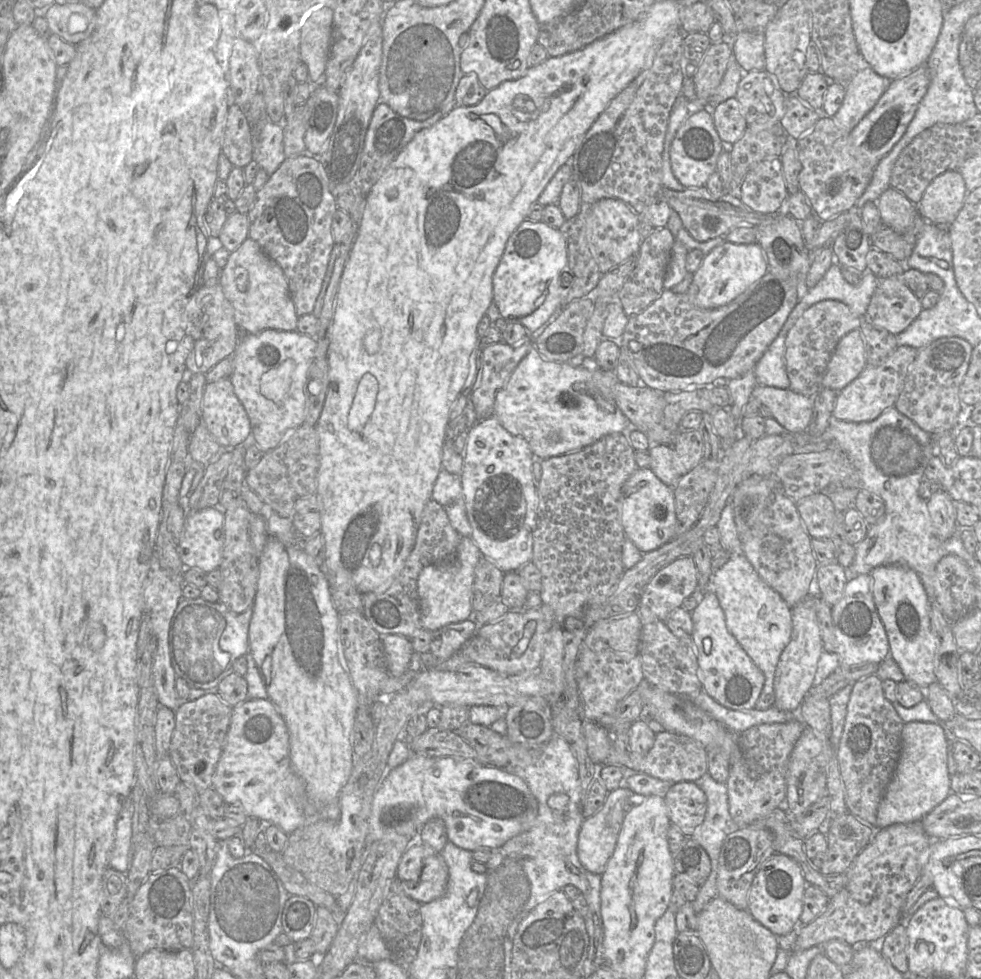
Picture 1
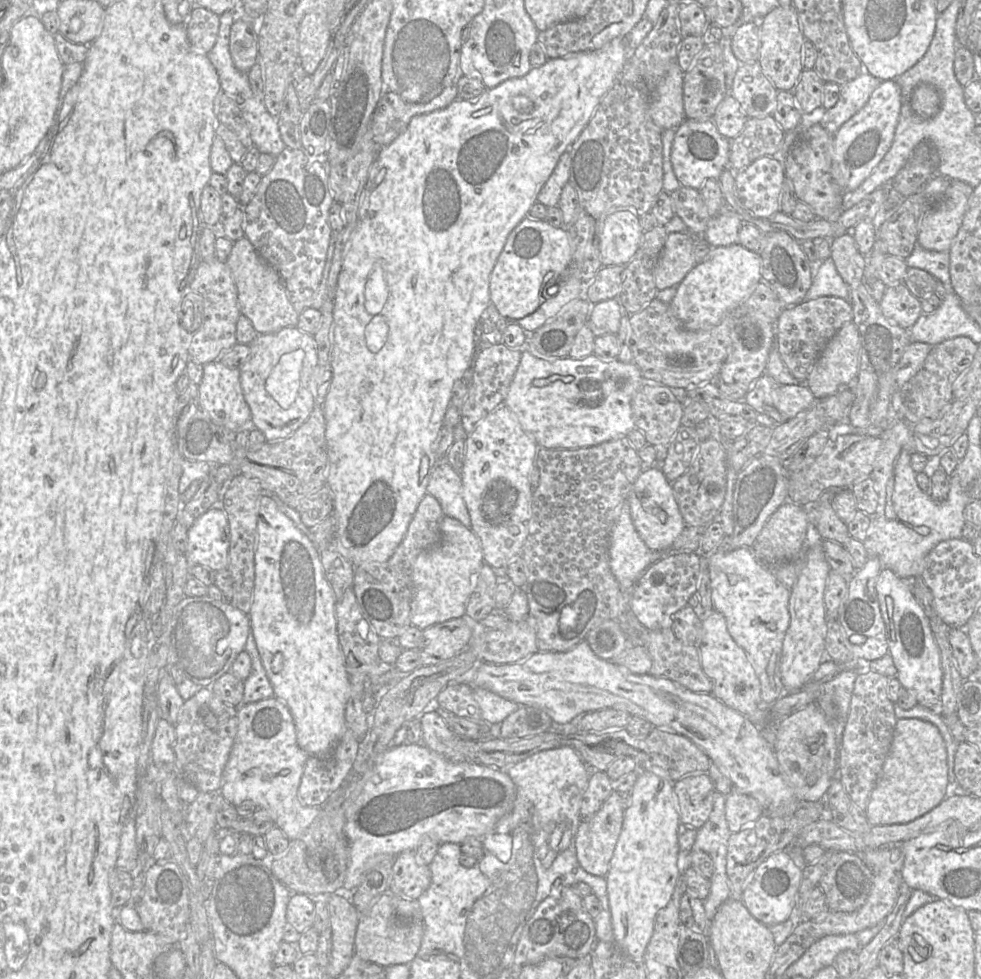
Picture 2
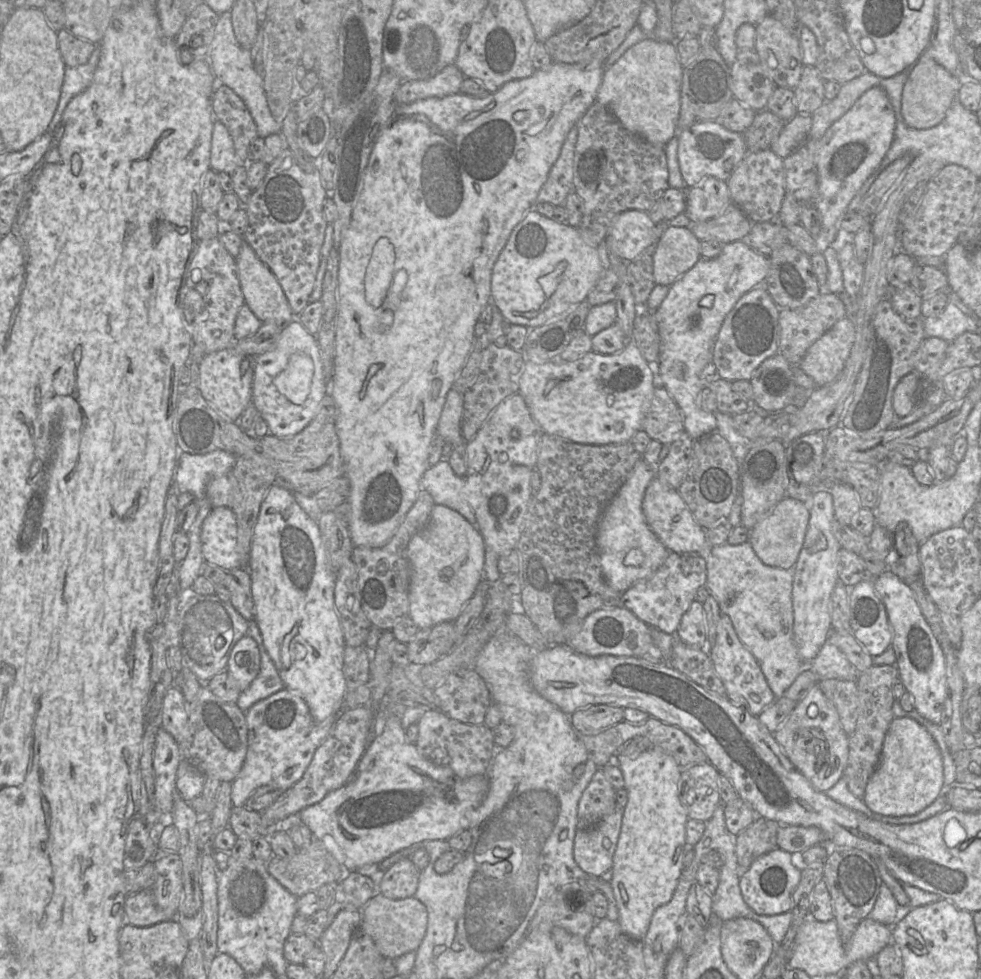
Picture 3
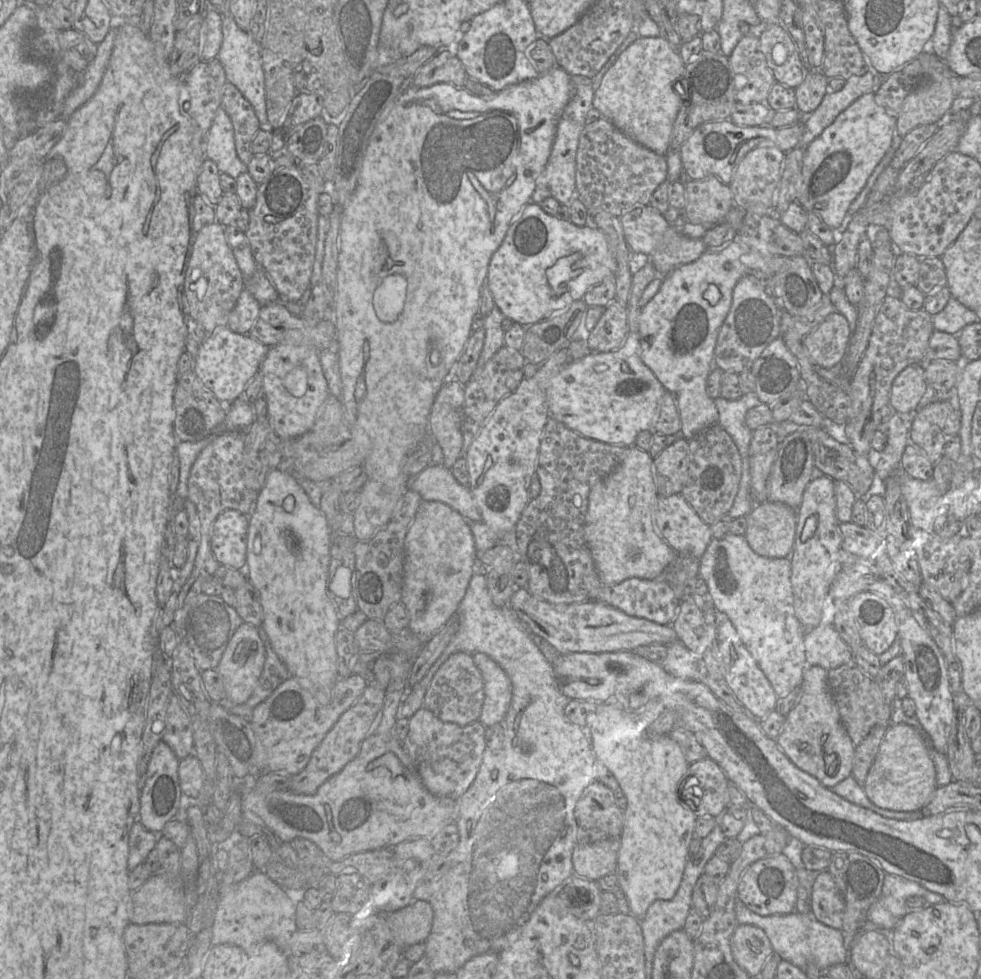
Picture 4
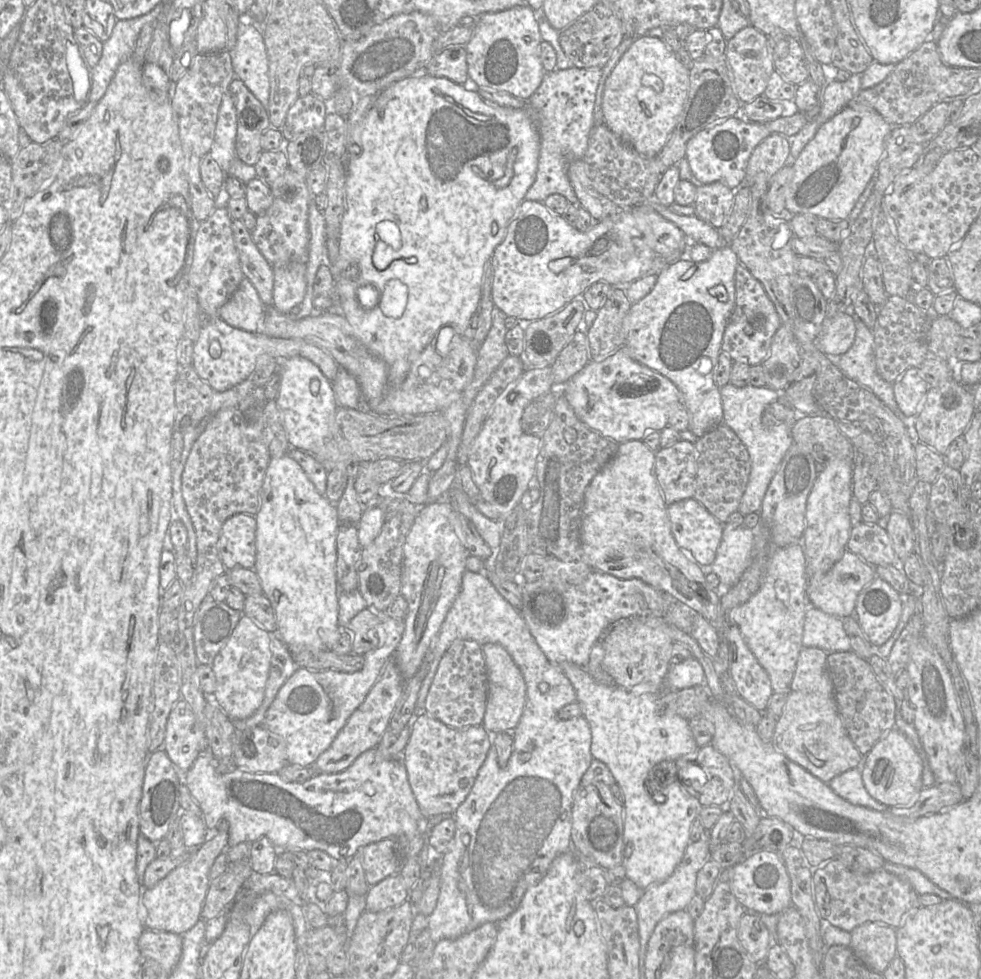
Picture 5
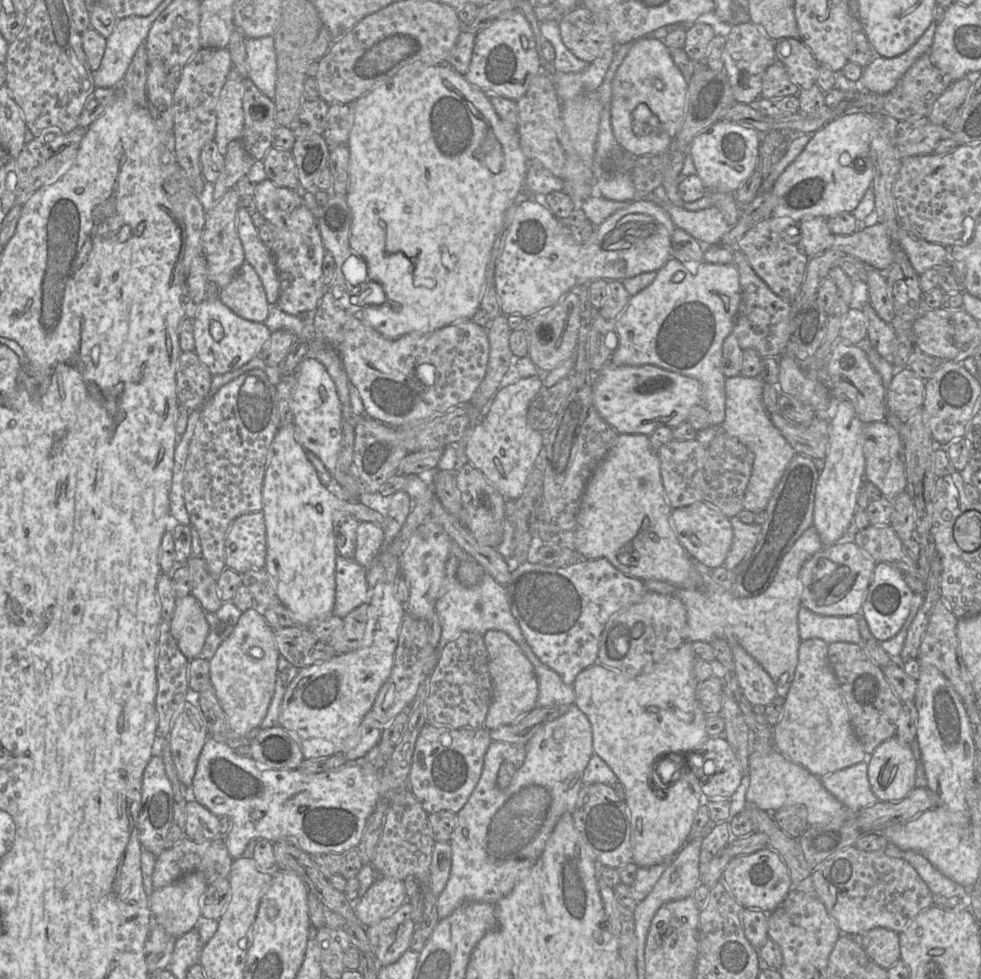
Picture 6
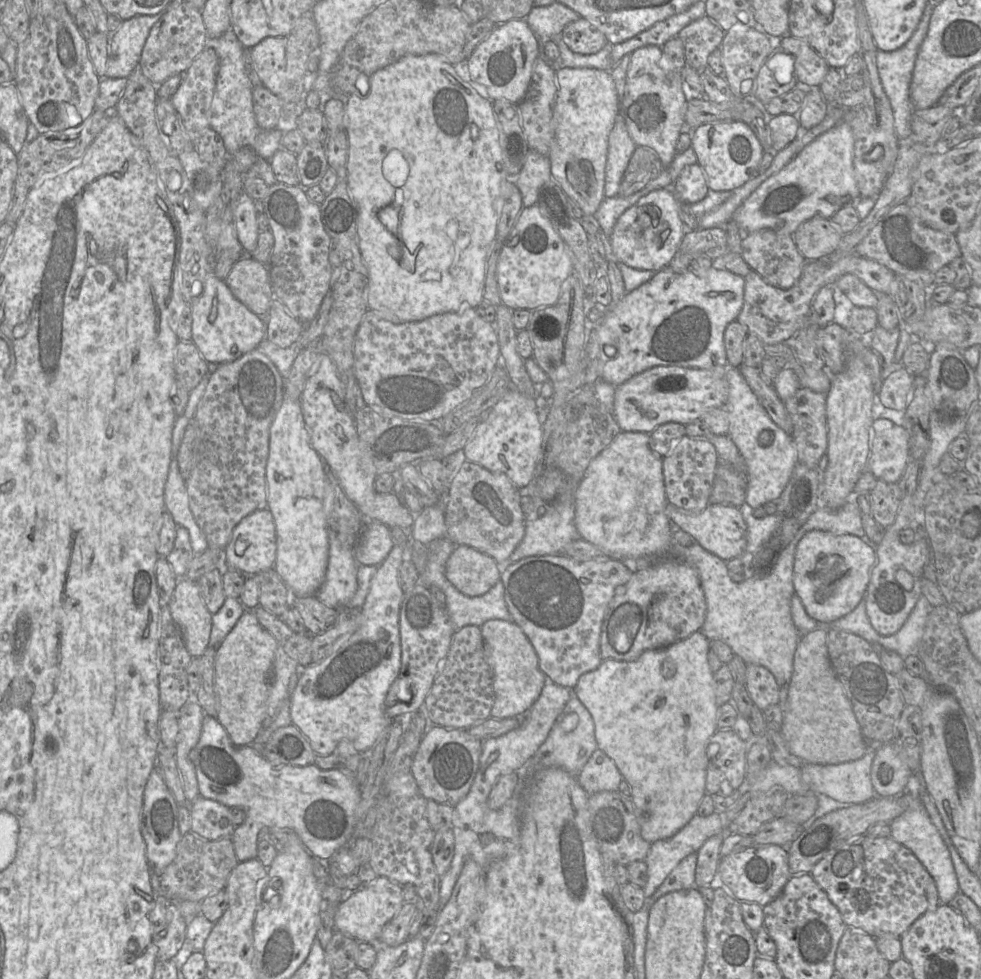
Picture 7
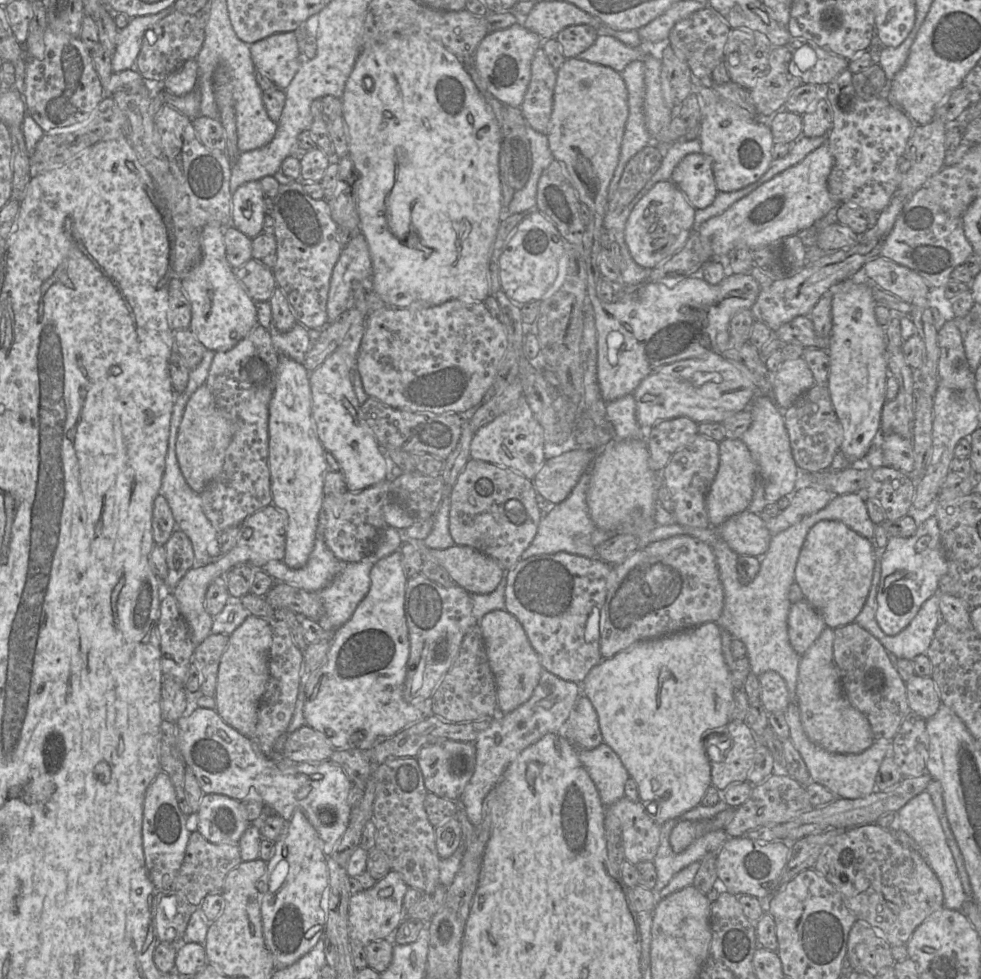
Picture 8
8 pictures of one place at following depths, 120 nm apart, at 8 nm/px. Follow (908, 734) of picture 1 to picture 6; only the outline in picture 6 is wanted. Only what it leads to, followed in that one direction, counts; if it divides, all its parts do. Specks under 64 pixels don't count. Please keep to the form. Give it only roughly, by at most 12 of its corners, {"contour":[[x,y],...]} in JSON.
{"contour":[[890,737],[876,747],[868,780],[879,800],[914,787],[910,744]]}

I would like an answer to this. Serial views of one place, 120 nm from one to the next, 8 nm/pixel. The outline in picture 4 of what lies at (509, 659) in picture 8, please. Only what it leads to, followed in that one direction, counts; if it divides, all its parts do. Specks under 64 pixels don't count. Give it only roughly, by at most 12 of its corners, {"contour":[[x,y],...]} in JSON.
{"contour":[[487,654],[473,660],[485,684],[479,721],[486,728],[505,719],[514,687]]}

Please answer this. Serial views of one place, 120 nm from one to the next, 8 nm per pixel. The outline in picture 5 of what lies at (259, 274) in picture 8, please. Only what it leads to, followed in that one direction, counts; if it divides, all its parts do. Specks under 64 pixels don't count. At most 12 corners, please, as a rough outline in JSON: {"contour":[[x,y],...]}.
{"contour":[[243,277],[219,317],[235,328],[259,330],[265,307]]}

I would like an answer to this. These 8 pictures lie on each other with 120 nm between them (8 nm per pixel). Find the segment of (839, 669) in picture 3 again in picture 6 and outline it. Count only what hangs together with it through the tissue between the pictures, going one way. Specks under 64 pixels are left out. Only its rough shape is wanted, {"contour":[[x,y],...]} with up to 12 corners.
{"contour":[[801,605],[801,641],[863,643],[855,615],[824,616]]}

